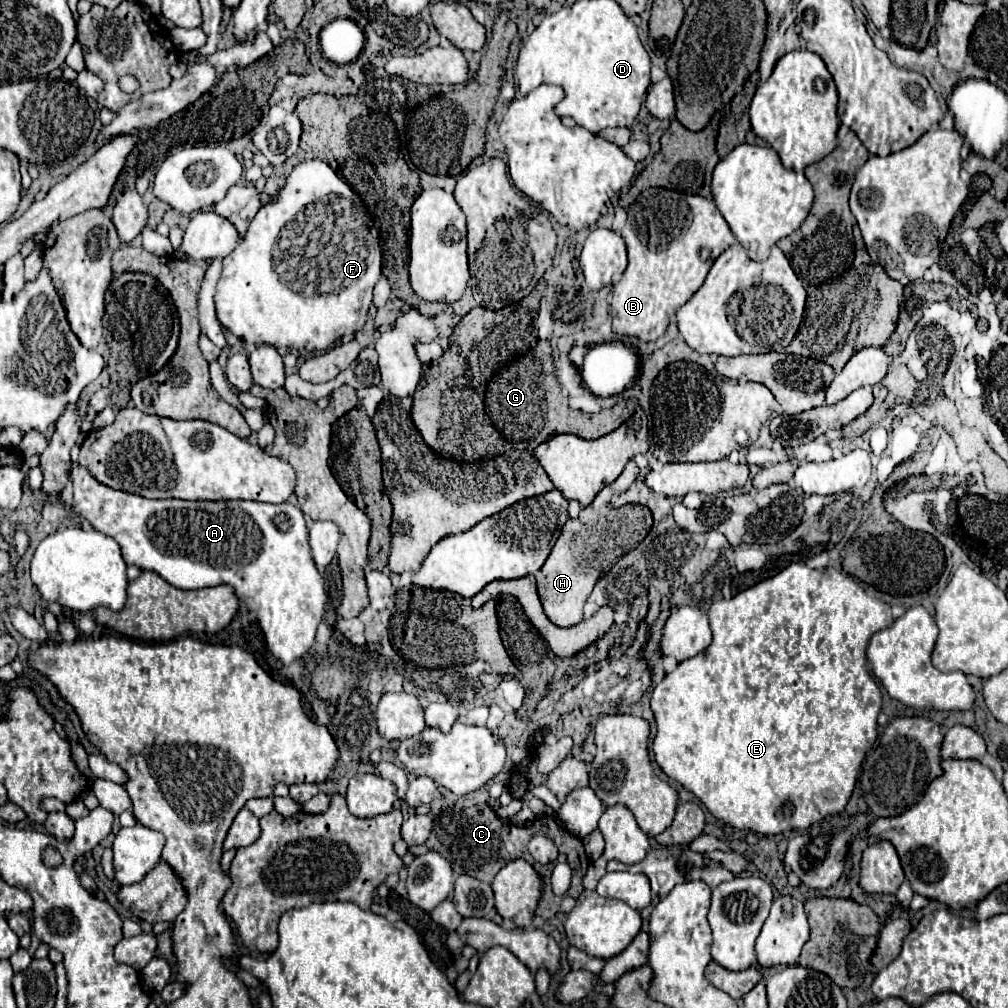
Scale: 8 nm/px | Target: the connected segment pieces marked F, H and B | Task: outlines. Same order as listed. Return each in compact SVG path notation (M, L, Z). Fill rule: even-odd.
M309 160L293 168L293 172L287 178L285 188L279 192L277 200L265 204L259 208L255 218L249 224L249 230L243 238L243 242L223 258L223 270L221 278L217 282L215 292L215 306L217 306L217 318L219 322L229 328L235 336L245 340L247 344L269 344L275 348L291 348L291 350L327 350L333 342L341 340L343 336L353 336L357 330L363 328L367 310L373 300L373 286L381 278L381 248L379 248L379 234L373 228L373 220L369 218L361 198L321 160Z
M629 460L625 470L621 472L621 476L615 482L605 486L597 494L597 498L587 508L581 510L581 514L577 518L569 518L557 538L557 544L551 550L547 562L535 574L543 610L555 626L567 628L567 626L579 624L583 620L583 604L589 598L595 582L605 572L609 572L611 566L621 556L625 556L627 552L637 548L637 544L643 542L645 536L649 534L651 524L653 524L653 516L651 516L649 508L639 506L639 504L627 504L627 506L615 510L609 506L611 496L627 490L629 484L637 478L637 474L639 474L637 464L633 460Z
M647 188L639 194L629 208L621 236L627 244L629 266L613 286L613 332L635 336L645 342L665 334L671 316L703 286L717 256L735 244L735 236L713 200L665 188ZM637 228L669 228L669 232L673 232L669 240L673 242L665 252L653 258L647 256L645 260L645 240L637 236Z

